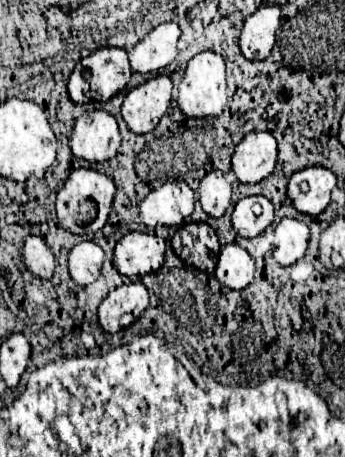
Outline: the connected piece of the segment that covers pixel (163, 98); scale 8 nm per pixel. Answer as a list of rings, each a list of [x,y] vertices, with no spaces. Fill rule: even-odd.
[[[156,76],[130,90],[122,102],[122,118],[134,134],[152,132],[170,106],[172,82],[168,76]]]

